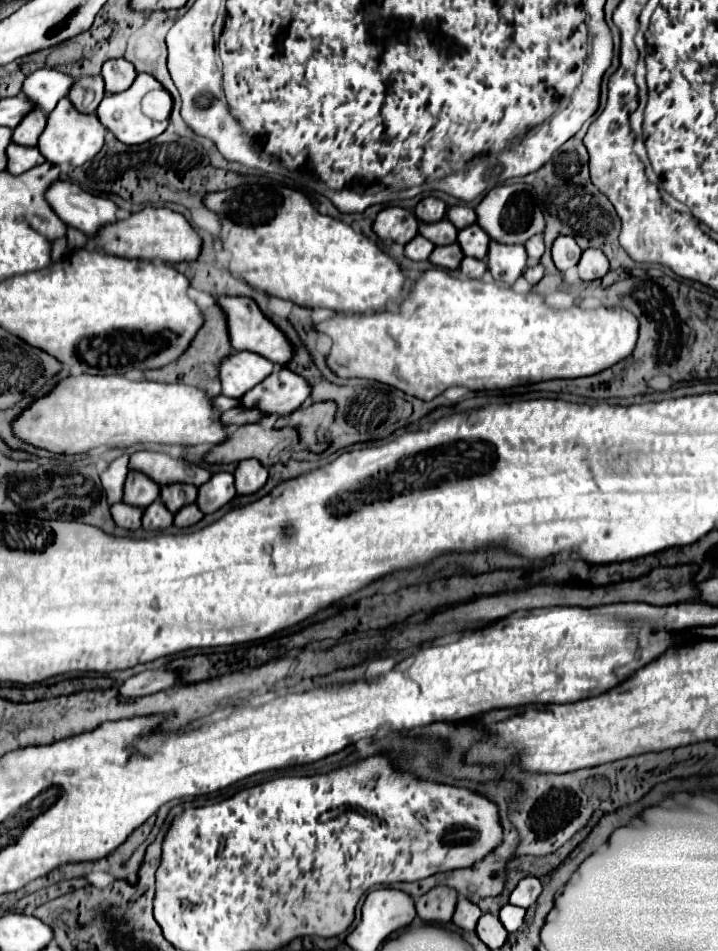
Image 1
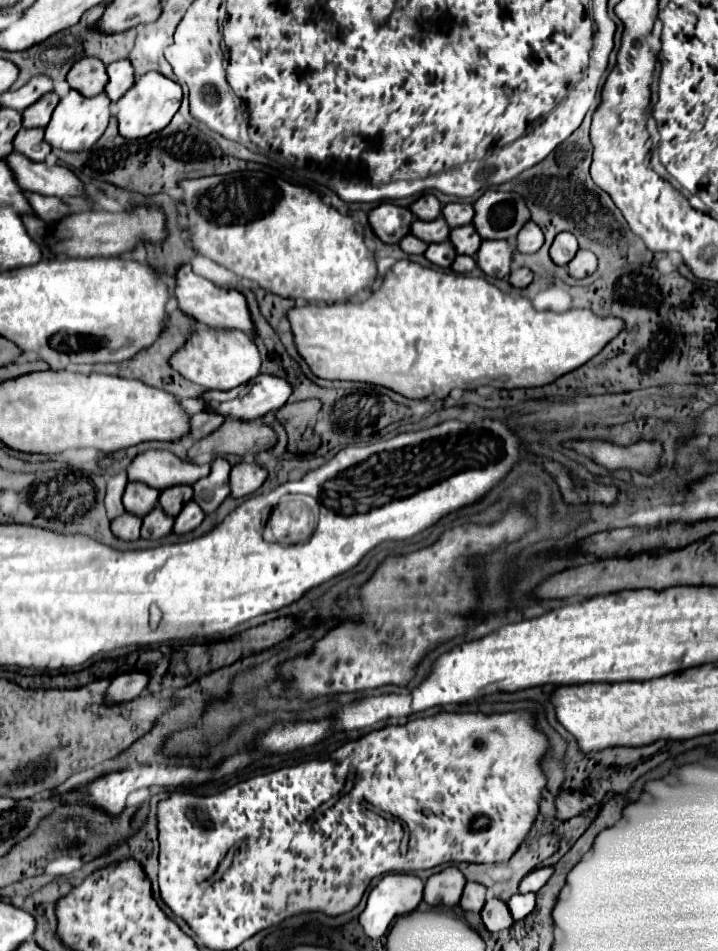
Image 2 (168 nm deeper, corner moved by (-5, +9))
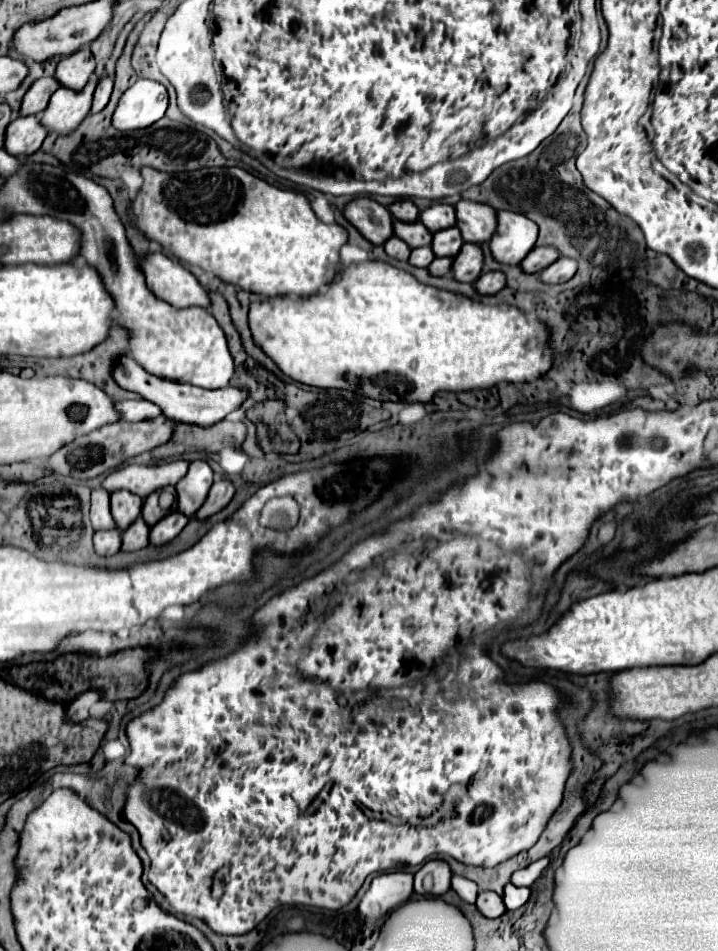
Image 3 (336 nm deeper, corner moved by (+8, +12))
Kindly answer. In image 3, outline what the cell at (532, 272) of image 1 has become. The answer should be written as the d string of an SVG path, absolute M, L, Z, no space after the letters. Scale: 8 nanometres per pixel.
M501 271L483 273L481 279L475 283L475 287L477 287L477 291L479 291L481 295L495 295L495 293L499 293L505 285L507 285L507 279L505 279L505 273L501 273Z

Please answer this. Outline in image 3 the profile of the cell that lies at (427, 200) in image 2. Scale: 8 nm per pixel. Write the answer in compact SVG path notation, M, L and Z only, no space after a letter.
M399 199L389 207L391 215L399 221L417 221L419 219L419 207L411 199Z

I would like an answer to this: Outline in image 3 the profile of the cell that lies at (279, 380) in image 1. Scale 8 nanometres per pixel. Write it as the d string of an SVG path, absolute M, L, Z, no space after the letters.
M121 359L119 367L113 371L115 381L127 389L127 391L135 391L139 393L143 399L153 401L155 405L161 407L163 415L167 415L169 419L175 419L179 423L193 423L193 425L215 425L219 421L223 421L231 411L239 409L245 399L249 397L247 389L241 387L223 387L223 389L201 389L201 387L193 387L193 385L185 385L185 383L173 383L167 379L159 379L151 373L147 373L143 367L139 367L139 363L135 359Z

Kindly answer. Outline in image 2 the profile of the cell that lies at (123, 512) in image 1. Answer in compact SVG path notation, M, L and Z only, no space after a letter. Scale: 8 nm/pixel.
M124 512L116 520L112 520L112 534L124 542L132 542L140 538L140 526L142 526L142 520L138 516Z

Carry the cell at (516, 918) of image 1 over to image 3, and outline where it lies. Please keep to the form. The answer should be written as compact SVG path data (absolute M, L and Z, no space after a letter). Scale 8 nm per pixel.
M511 883L505 885L505 893L503 893L503 903L507 907L507 911L513 911L513 909L519 909L521 905L527 903L529 899L529 887L515 887Z

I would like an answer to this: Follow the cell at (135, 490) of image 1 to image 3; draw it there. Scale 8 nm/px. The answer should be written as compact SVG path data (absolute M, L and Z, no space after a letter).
M115 491L111 493L111 515L121 531L125 531L141 513L143 499L131 491Z

